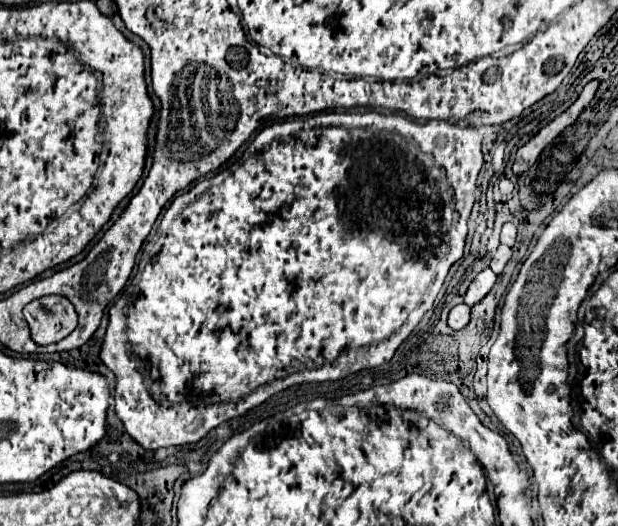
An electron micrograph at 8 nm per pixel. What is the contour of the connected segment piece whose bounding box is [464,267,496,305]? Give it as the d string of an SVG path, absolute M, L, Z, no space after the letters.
M486 267L486 269L480 271L480 273L476 275L476 279L470 283L470 287L468 287L466 295L464 295L464 303L466 303L466 305L478 303L478 301L492 289L494 283L496 283L496 273L494 273L490 267Z

